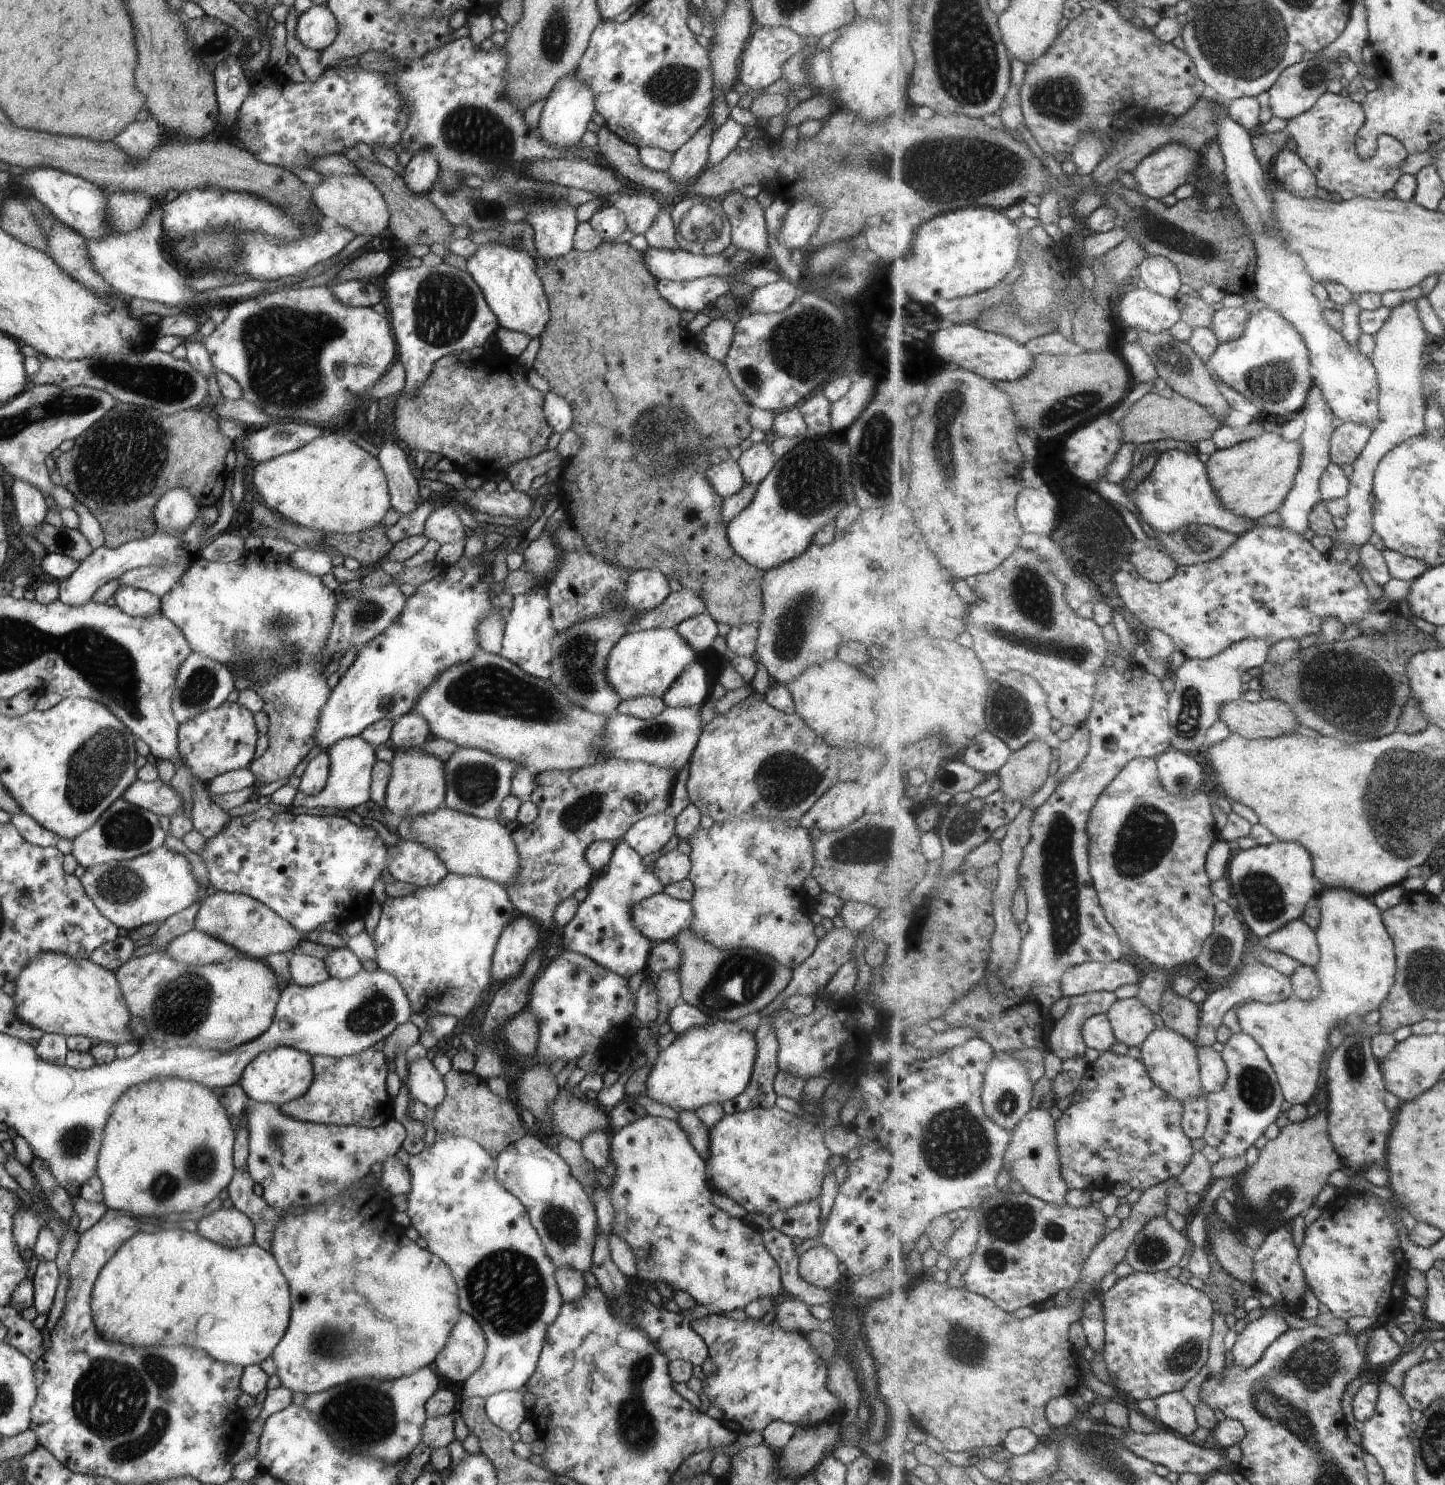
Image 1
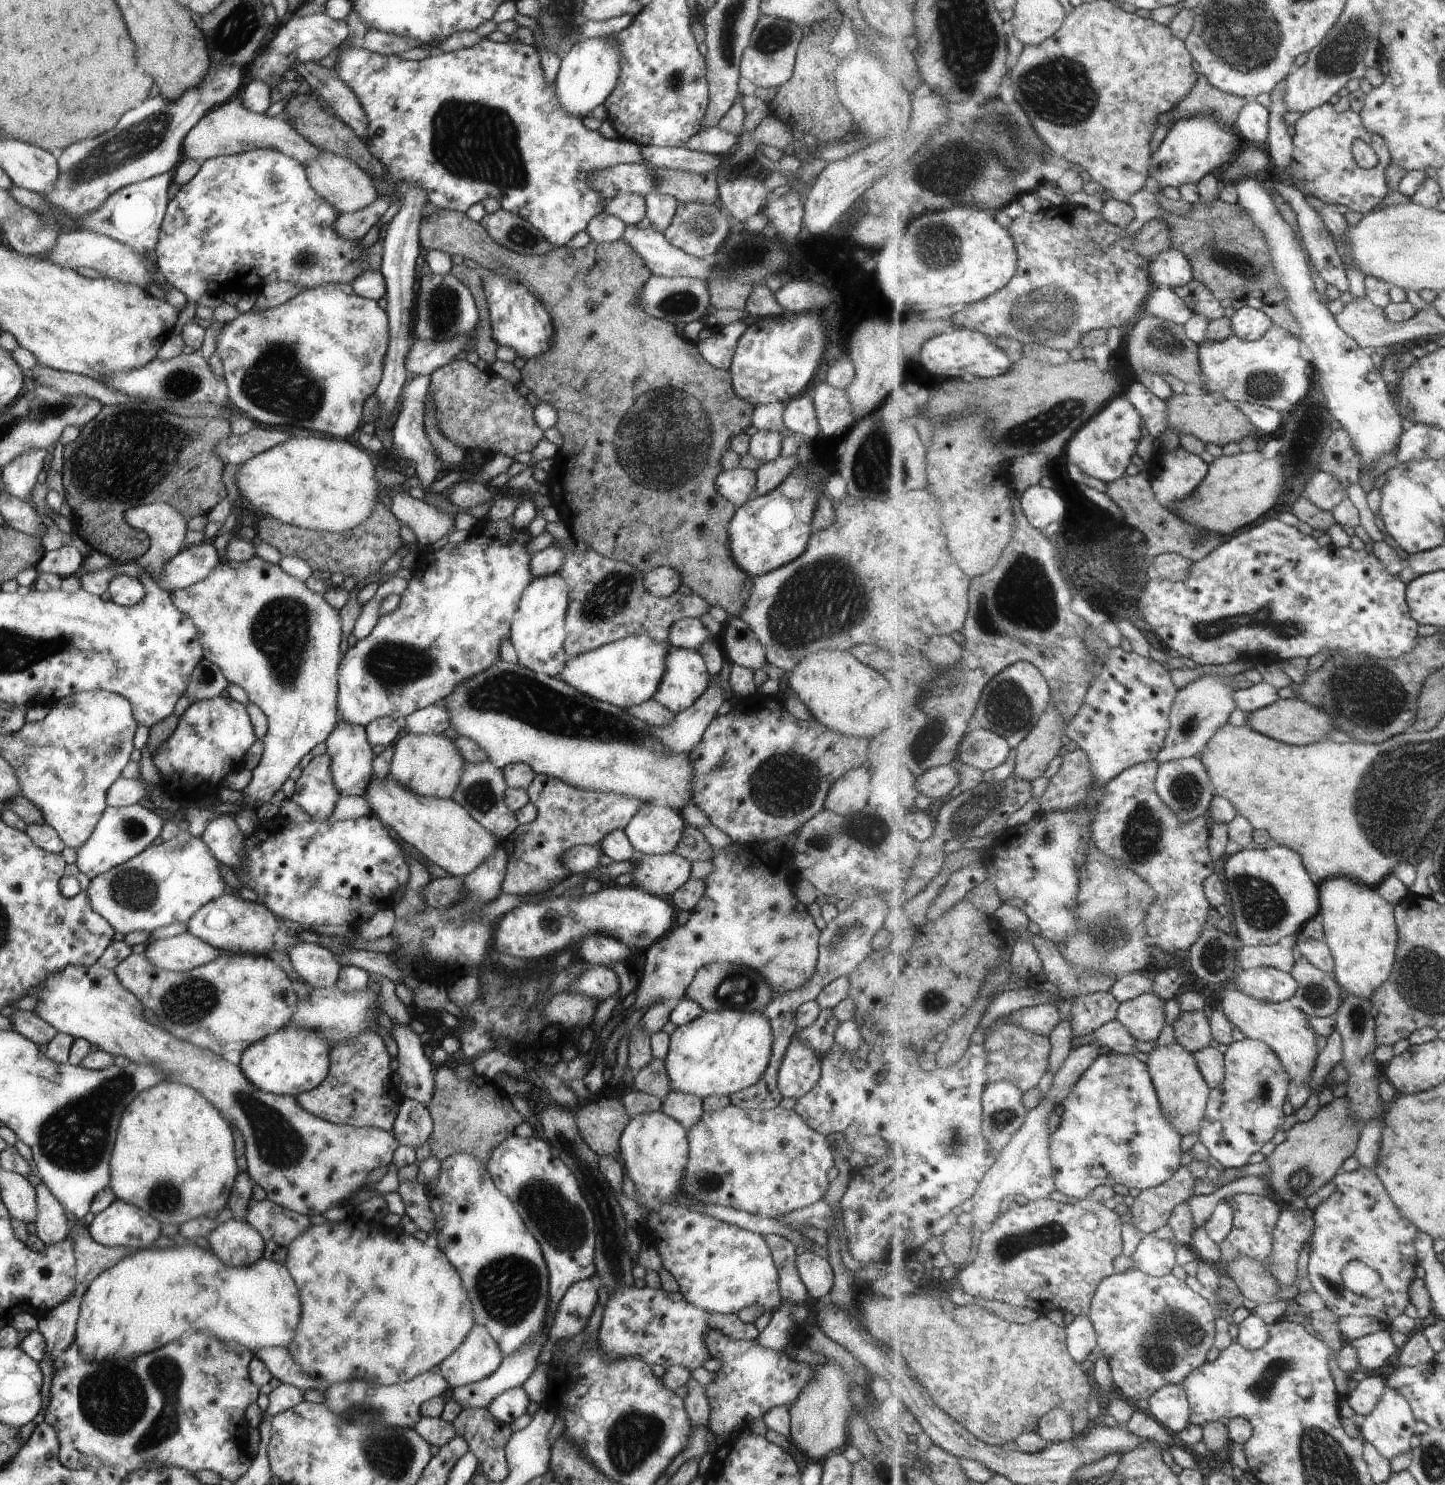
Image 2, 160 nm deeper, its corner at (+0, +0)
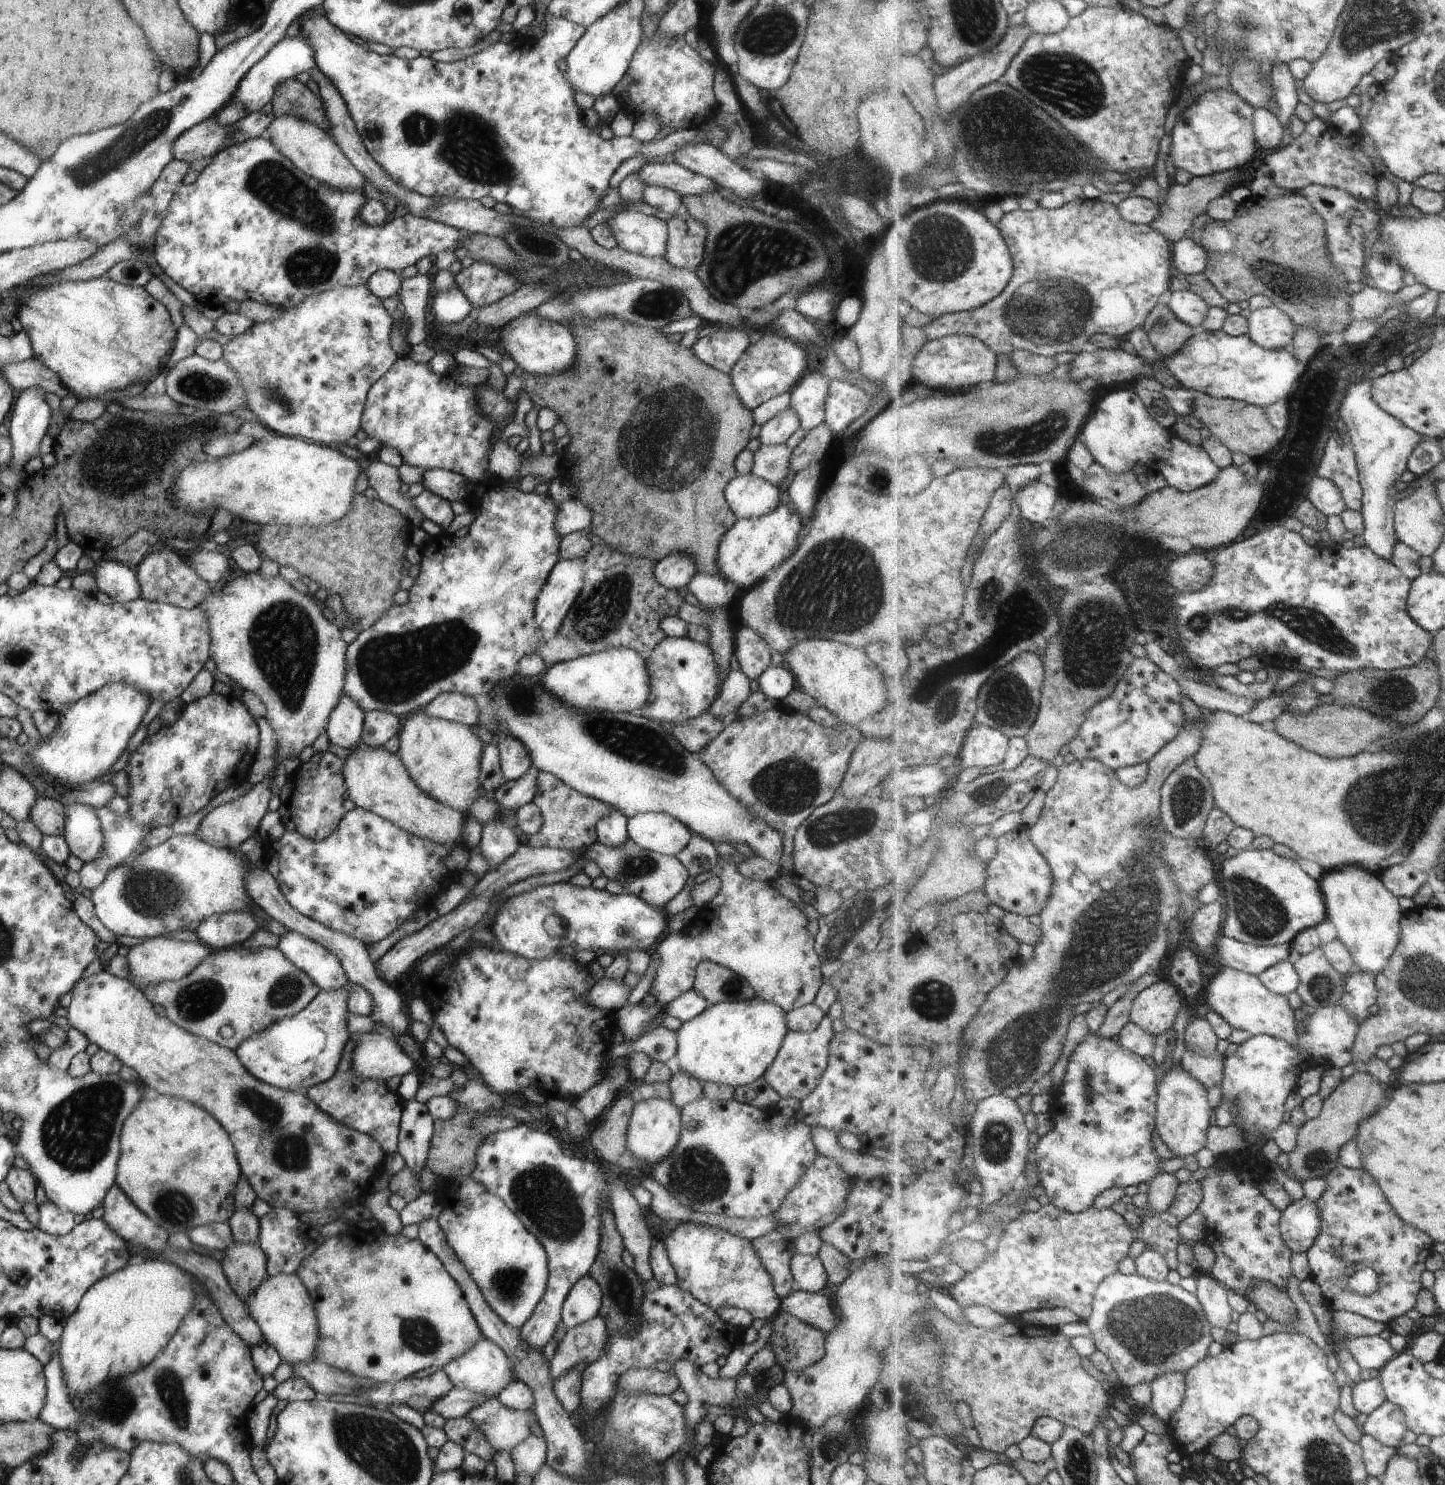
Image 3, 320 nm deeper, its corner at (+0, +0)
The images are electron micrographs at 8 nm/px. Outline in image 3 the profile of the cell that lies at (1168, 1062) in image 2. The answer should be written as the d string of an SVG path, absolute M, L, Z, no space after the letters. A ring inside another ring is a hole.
M1181 1064L1177 1067L1171 1066L1169 1072L1161 1078L1158 1086L1156 1128L1160 1138L1175 1157L1184 1159L1206 1148L1208 1130L1214 1119L1205 1089Z

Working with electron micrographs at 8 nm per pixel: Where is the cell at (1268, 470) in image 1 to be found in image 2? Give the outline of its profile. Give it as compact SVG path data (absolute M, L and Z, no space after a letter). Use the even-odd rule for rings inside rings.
M1261 450L1223 455L1214 459L1209 466L1208 475L1202 484L1190 497L1177 504L1177 510L1173 514L1211 535L1232 538L1237 530L1257 522L1275 506L1285 484L1281 455L1269 459Z

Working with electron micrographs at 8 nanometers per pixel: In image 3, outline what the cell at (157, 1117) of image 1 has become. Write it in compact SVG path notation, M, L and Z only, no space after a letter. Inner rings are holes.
M149 1093L125 1117L114 1183L147 1218L168 1234L208 1223L225 1223L234 1211L234 1188L241 1171L225 1129L206 1110L179 1097Z

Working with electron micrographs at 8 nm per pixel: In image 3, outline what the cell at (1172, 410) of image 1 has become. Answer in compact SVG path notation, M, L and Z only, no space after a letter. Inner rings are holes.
M1196 393L1194 416L1207 426L1212 436L1232 452L1247 454L1254 461L1273 452L1281 442L1280 430L1270 421L1266 407L1260 407L1235 399L1213 398L1205 393Z

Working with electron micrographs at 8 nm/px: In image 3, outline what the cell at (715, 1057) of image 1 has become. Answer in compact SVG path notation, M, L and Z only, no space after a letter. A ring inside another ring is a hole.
M757 996L708 1005L690 1021L682 1022L676 1032L674 1055L678 1071L701 1083L714 1082L733 1088L752 1083L771 1064L788 1031L784 1013L776 1004Z

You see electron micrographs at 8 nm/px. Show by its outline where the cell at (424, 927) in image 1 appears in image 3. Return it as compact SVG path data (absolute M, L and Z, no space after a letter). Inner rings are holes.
M499 807L498 815L482 826L480 841L478 842L477 846L479 847L483 858L487 860L489 869L496 867L500 862L503 862L510 854L513 854L513 852L515 852L515 849L520 844L519 838L517 836L521 834L521 830L518 827L516 810L517 809L506 809L503 807Z

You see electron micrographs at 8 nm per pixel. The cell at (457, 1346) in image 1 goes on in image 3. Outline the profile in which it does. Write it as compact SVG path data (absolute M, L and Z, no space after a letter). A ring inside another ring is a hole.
M482 1336L467 1352L451 1359L442 1369L453 1387L496 1397L512 1381L510 1366L503 1351L494 1342Z

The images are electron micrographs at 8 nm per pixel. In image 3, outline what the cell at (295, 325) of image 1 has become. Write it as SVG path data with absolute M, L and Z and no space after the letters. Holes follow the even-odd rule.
M366 284L336 286L312 294L297 306L285 309L275 320L253 323L222 346L222 358L244 388L246 408L258 416L271 434L301 436L305 440L334 446L360 428L360 416L371 385L398 357L389 344L392 318Z

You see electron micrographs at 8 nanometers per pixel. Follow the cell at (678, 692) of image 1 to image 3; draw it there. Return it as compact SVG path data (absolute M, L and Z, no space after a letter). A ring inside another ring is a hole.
M664 636L645 658L648 672L648 693L643 705L648 707L647 718L661 724L678 725L699 716L718 694L720 676L712 650L707 643L685 637Z

